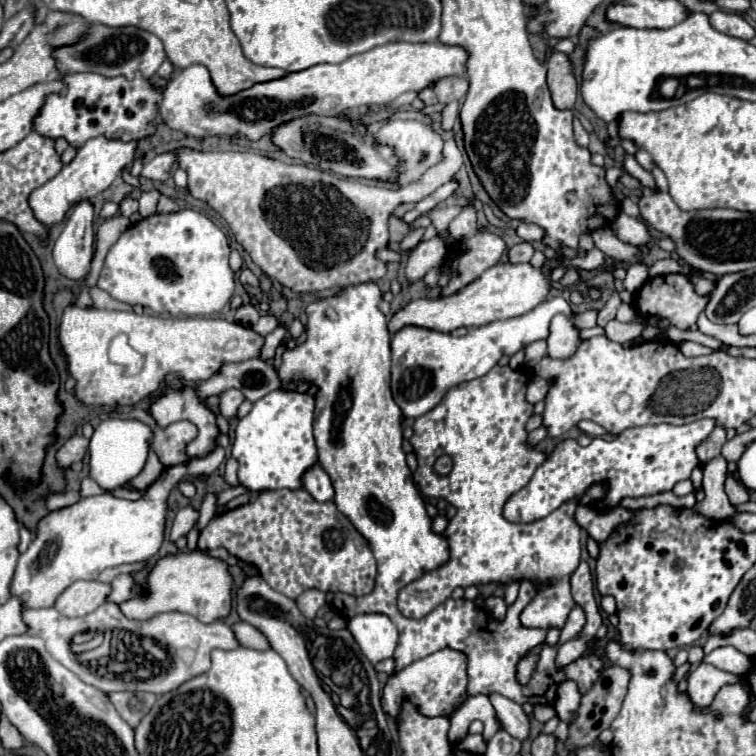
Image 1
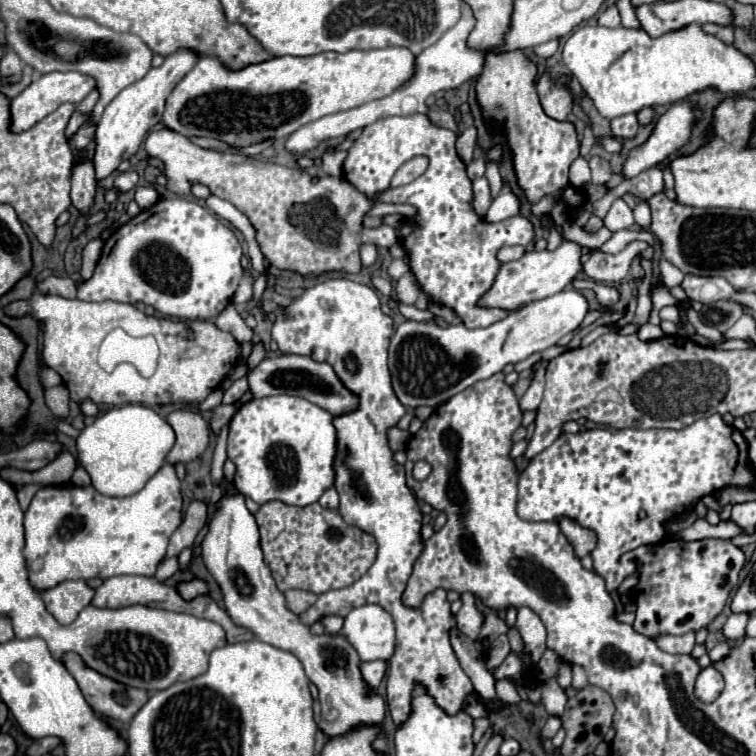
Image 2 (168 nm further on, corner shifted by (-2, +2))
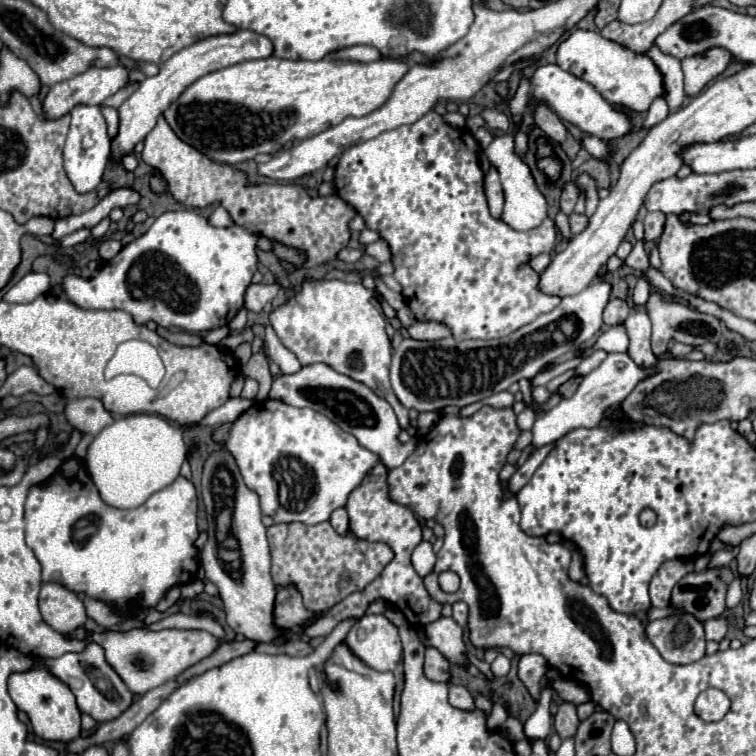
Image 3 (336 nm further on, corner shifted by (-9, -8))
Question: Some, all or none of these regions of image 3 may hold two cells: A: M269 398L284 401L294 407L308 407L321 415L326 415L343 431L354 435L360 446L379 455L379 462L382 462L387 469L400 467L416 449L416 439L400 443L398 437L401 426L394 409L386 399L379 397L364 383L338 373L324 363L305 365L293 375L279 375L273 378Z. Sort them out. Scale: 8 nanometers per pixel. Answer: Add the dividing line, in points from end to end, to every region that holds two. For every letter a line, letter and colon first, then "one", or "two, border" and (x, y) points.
A: one

